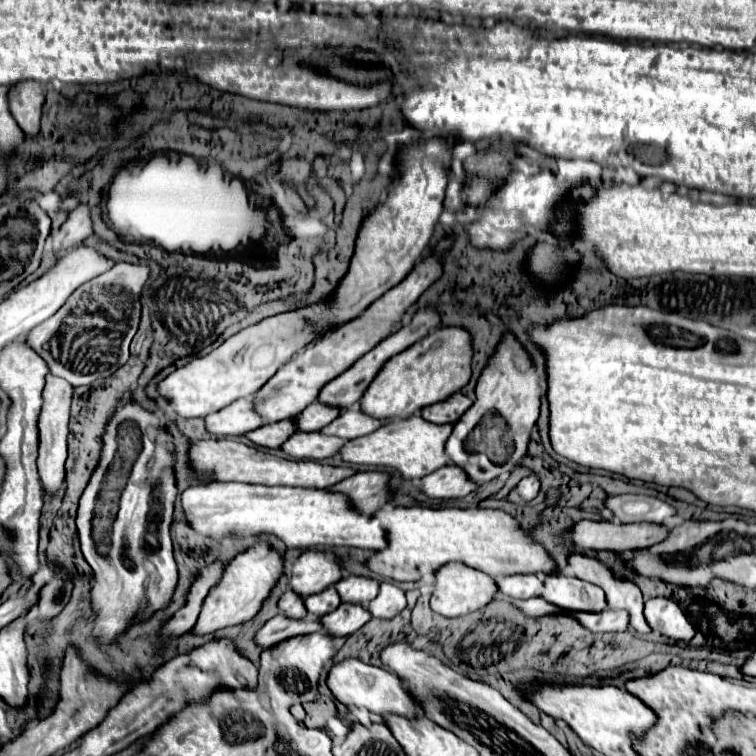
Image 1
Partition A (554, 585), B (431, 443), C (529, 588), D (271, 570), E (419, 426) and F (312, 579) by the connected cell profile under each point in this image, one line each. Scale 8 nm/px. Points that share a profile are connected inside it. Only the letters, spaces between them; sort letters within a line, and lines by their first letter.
A
B E
C
D
F

